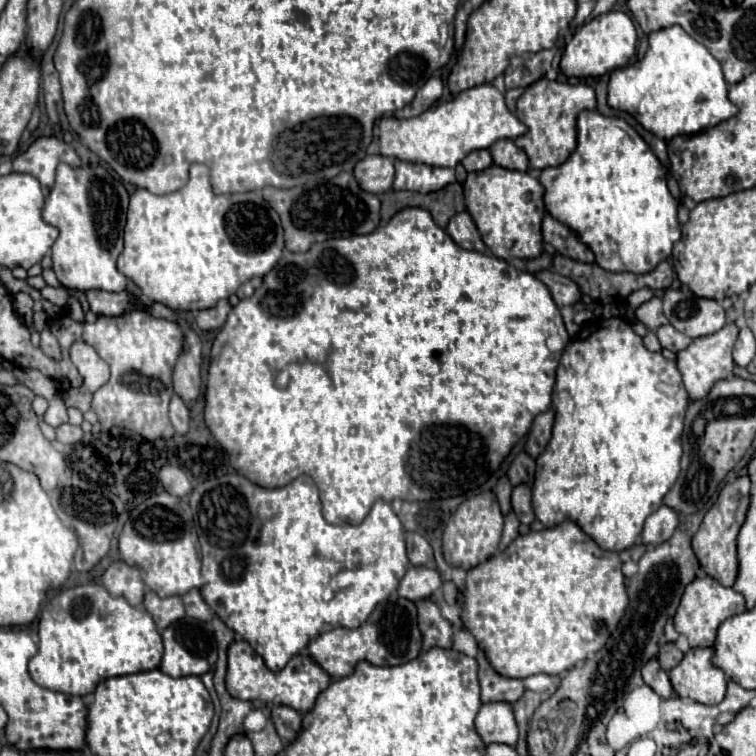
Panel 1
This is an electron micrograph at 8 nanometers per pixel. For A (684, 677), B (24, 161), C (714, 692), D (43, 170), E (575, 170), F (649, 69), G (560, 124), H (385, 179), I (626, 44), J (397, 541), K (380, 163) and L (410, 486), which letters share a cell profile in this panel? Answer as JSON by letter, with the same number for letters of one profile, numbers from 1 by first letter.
{"A":1,"B":2,"C":1,"D":2,"E":3,"F":4,"G":5,"H":6,"I":7,"J":8,"K":6,"L":9}

